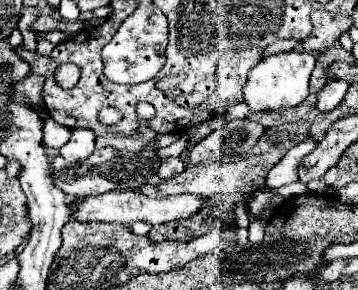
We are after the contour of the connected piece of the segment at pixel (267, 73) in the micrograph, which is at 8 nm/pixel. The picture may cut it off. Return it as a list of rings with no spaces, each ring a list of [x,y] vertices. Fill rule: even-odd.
[[[303,51],[277,53],[261,59],[261,63],[249,71],[249,79],[243,87],[245,103],[249,105],[251,111],[279,111],[301,105],[309,95],[307,87],[313,67],[315,67],[315,57]]]

